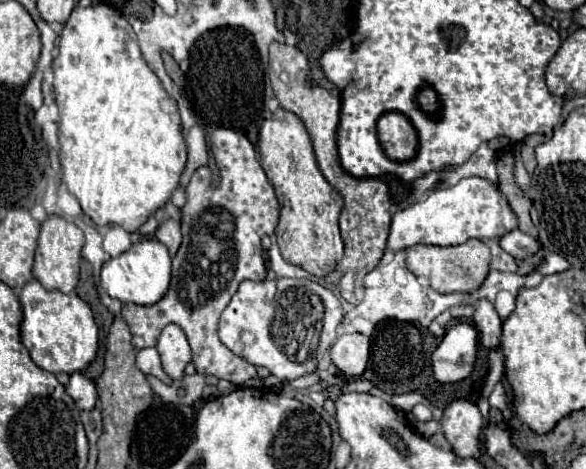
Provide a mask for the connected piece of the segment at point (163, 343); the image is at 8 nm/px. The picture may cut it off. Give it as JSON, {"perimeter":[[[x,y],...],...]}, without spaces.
{"perimeter":[[[167,325],[161,331],[157,351],[161,355],[163,371],[173,381],[181,381],[185,375],[185,365],[191,359],[191,349],[189,349],[189,343],[187,343],[183,331],[177,325]]]}

